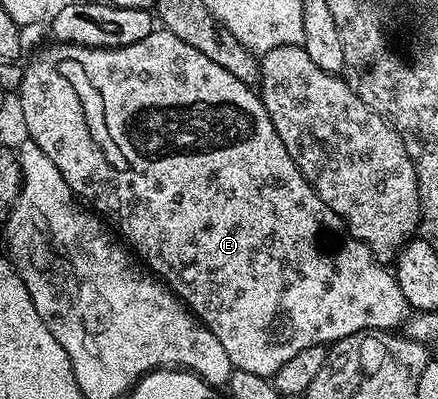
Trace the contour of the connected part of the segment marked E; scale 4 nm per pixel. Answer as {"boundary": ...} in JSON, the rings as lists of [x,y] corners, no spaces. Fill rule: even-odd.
{"boundary":[[[154,29],[142,37],[142,41],[134,41],[134,45],[125,47],[83,47],[57,42],[51,46],[41,55],[27,60],[24,68],[18,98],[20,115],[28,130],[27,138],[54,161],[58,173],[66,177],[66,185],[70,185],[77,200],[83,201],[105,220],[116,222],[115,230],[137,256],[140,254],[145,259],[147,270],[163,280],[184,306],[210,329],[210,333],[222,341],[222,349],[226,349],[228,362],[235,370],[271,377],[290,361],[290,357],[302,353],[302,349],[331,345],[359,331],[392,331],[409,316],[410,308],[406,297],[402,297],[402,289],[398,289],[395,274],[372,256],[365,243],[348,234],[330,205],[318,197],[302,169],[294,165],[294,157],[290,157],[286,145],[282,145],[282,137],[278,137],[278,129],[274,129],[274,121],[270,121],[263,101],[249,84],[238,81],[234,73],[226,73],[222,65],[210,61],[210,57],[198,53],[198,49],[186,45],[186,41],[178,41],[174,33],[163,29]]]}

